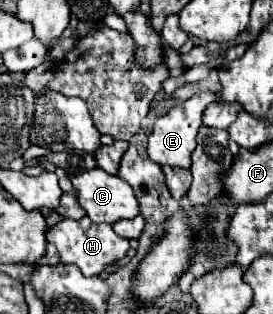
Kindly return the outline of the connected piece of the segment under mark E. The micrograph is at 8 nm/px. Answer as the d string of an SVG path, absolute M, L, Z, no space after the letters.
M201 91L197 95L193 95L191 99L175 105L173 109L169 109L163 117L159 117L153 125L153 131L149 135L149 157L153 161L157 161L159 165L171 165L171 167L183 167L189 169L191 167L191 153L197 145L197 131L201 127L201 115L205 111L205 107L209 103L217 101L217 95L211 91Z

